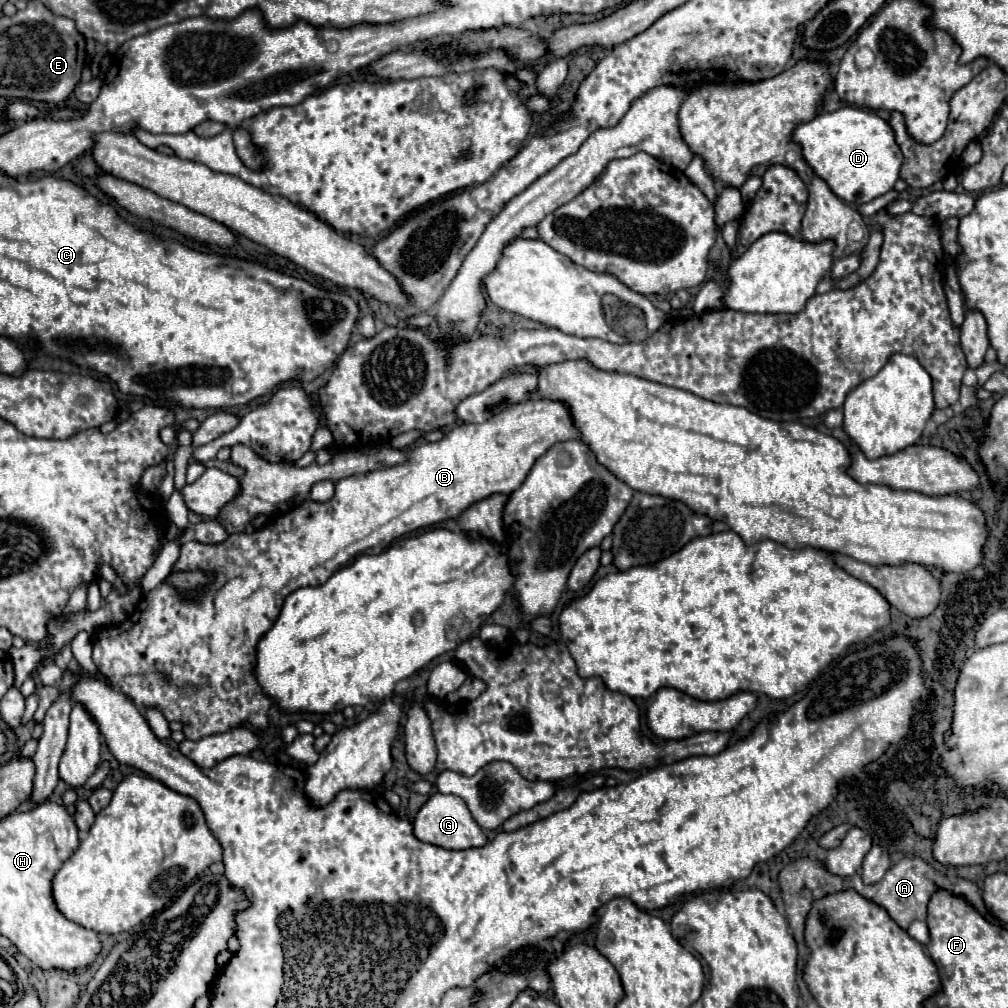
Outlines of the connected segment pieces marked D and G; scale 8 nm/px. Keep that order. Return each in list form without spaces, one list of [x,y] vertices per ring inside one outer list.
[[[846,106],[836,112],[820,112],[814,120],[794,130],[794,142],[802,146],[802,154],[814,172],[850,206],[872,202],[892,190],[900,178],[904,154],[896,144],[892,126],[870,110]]]
[[[434,794],[430,796],[422,808],[418,810],[414,818],[414,836],[422,842],[446,848],[446,850],[466,850],[474,846],[484,846],[486,844],[486,834],[482,828],[472,820],[470,810],[466,808],[464,800],[458,796],[444,796],[444,794]]]

